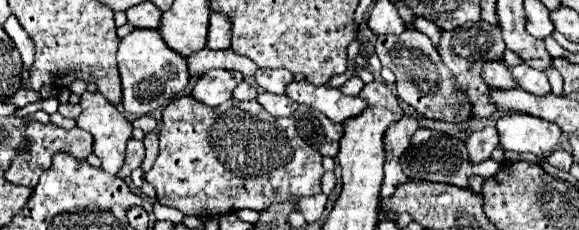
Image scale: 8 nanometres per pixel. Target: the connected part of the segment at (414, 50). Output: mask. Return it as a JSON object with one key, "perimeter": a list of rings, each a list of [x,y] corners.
{"perimeter":[[[408,28],[400,36],[378,36],[376,56],[380,58],[382,66],[394,72],[396,92],[400,100],[410,104],[420,116],[442,122],[456,122],[456,124],[474,116],[472,104],[468,102],[468,98],[464,98],[464,92],[456,90],[456,78],[452,78],[452,72],[444,66],[430,38],[424,36],[422,32]]]}

